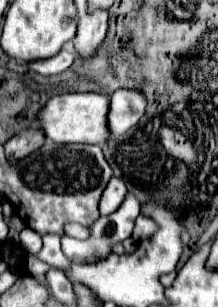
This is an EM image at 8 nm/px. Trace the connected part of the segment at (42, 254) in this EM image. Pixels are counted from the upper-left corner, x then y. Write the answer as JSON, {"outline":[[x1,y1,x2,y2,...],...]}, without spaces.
{"outline":[[57,233,43,235,43,249,39,251,39,259,53,265,53,267,67,267,71,261,61,251,61,237]]}

